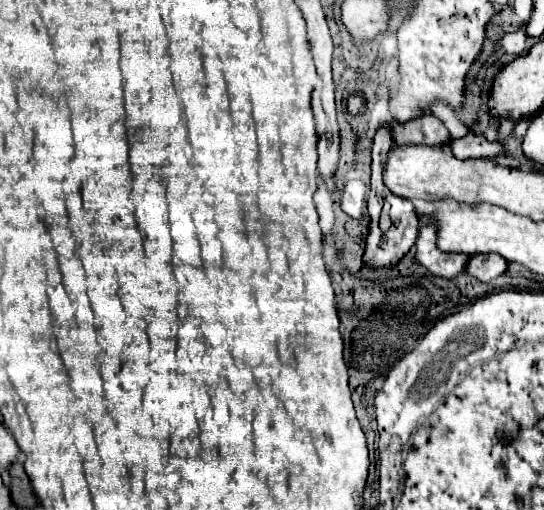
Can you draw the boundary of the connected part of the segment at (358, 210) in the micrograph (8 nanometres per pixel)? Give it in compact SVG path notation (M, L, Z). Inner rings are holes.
M350 179L344 183L344 189L340 191L340 209L354 217L360 219L366 211L366 185L362 181Z

